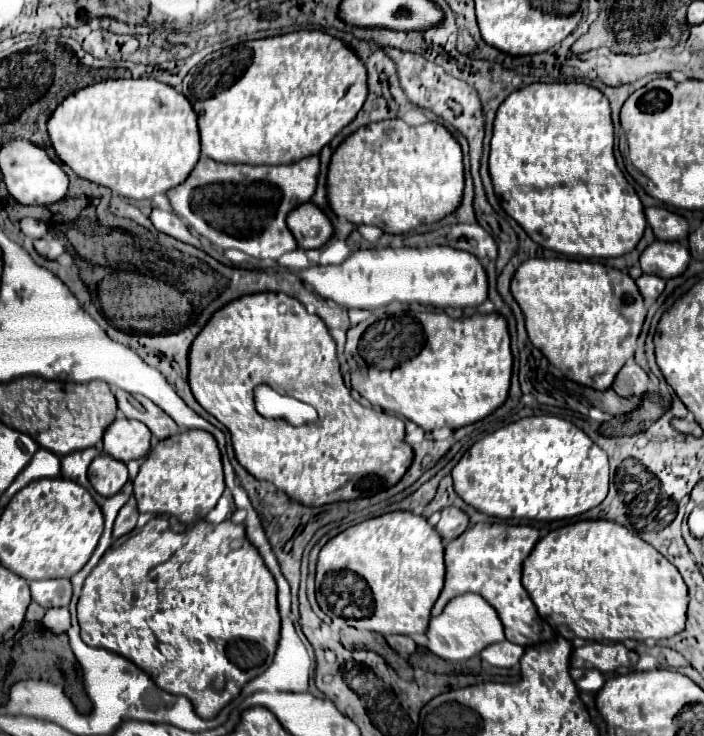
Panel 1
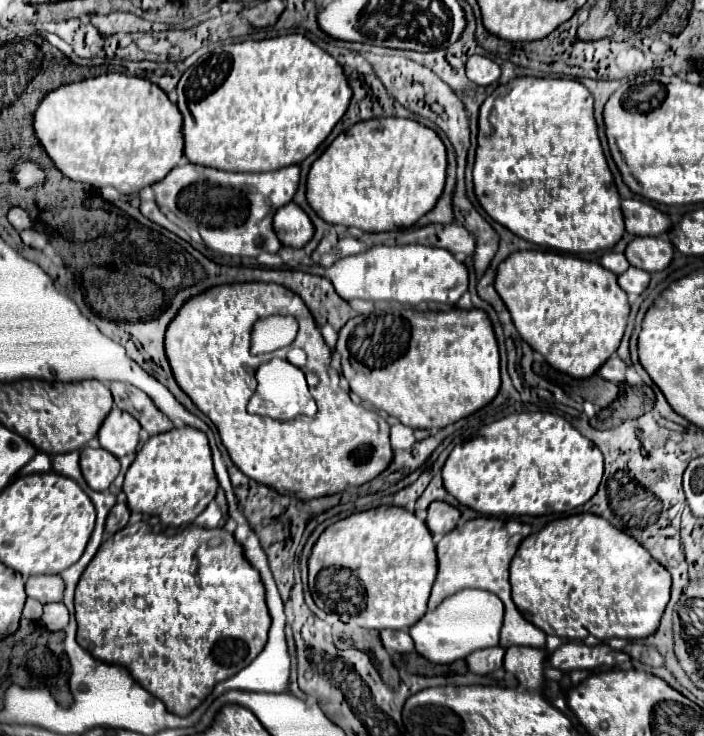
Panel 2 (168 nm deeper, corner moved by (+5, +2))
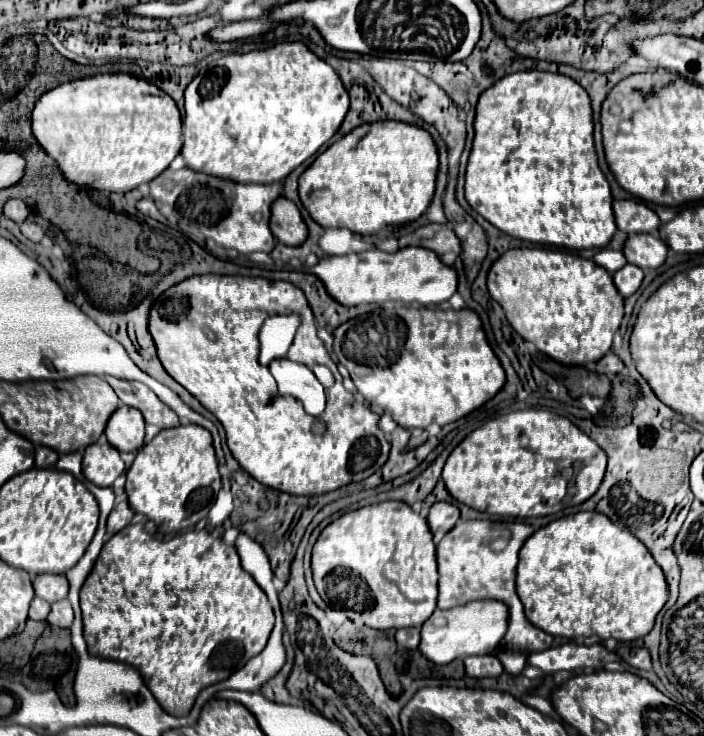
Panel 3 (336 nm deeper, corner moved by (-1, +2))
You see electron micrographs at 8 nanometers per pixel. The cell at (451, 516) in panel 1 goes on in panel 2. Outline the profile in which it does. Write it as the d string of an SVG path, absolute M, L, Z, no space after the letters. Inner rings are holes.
M431 502L427 508L427 528L431 530L431 534L447 534L455 528L457 520L459 520L459 510L447 502Z

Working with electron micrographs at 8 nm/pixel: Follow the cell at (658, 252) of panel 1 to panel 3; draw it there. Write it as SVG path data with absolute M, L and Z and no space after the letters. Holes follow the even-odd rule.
M635 234L629 236L623 248L623 254L629 264L639 266L641 270L659 268L667 258L667 246L655 234Z

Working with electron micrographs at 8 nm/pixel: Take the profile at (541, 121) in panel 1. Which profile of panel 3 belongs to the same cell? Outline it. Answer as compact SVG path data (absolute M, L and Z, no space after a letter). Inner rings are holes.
M537 70L515 72L485 90L477 104L475 140L467 172L465 198L471 208L509 236L533 244L581 250L603 248L617 232L611 188L599 168L593 144L591 100L589 94L569 76Z

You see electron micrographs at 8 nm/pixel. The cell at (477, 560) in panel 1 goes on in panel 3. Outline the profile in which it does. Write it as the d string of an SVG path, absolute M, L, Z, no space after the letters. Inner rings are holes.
M460 519L455 528L449 534L445 534L445 538L437 544L437 562L439 562L439 576L441 576L438 583L437 607L447 610L479 598L503 600L511 612L503 646L527 654L541 652L553 646L553 636L545 634L525 618L523 604L515 590L517 554L533 532L535 530L523 522Z

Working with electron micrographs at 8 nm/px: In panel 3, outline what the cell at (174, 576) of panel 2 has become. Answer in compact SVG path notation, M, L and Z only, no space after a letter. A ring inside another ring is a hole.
M131 524L125 530L117 532L109 542L105 542L91 574L87 576L87 580L81 588L81 612L83 612L83 636L85 636L85 642L87 642L89 654L135 666L141 672L141 676L143 676L145 684L149 686L149 690L153 692L153 696L157 698L157 702L173 716L187 716L203 688L207 688L211 684L217 684L221 680L227 680L231 676L231 672L239 670L241 666L245 666L245 662L249 662L253 656L257 656L265 648L265 644L269 640L269 634L273 630L273 620L275 620L273 618L273 608L271 608L265 592L241 568L239 554L235 550L235 546L225 544L221 538L215 538L205 530L193 530L193 532L187 532L187 534L179 534L171 540L155 540L153 536L149 536L145 532L143 524Z

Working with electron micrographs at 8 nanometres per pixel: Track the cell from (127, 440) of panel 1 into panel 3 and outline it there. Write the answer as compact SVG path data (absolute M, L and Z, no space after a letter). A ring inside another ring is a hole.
M121 404L109 418L105 436L119 452L135 452L145 440L145 420L137 408Z

